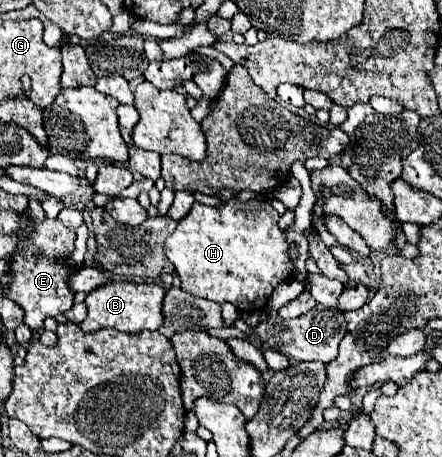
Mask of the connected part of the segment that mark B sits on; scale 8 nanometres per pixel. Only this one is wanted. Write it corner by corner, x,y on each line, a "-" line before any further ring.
107,282
93,292
87,294
85,304
89,314
81,324
83,332
93,332
99,328
117,328
123,332
141,332
141,330
157,330
163,324
161,302
165,290
159,284
133,284
133,282

